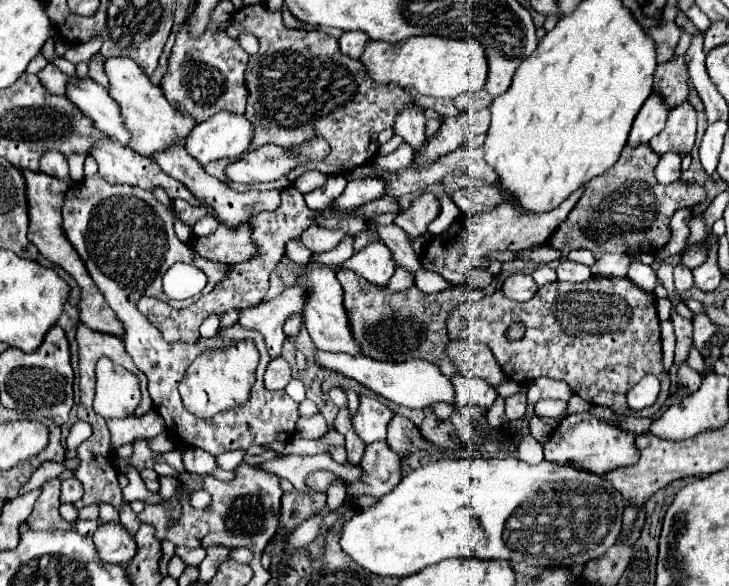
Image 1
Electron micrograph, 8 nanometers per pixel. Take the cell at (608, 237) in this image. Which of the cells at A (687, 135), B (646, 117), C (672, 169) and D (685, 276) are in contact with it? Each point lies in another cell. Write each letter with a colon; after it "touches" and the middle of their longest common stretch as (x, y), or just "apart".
A: touches (652, 150)
B: touches (636, 147)
C: touches (656, 178)
D: apart

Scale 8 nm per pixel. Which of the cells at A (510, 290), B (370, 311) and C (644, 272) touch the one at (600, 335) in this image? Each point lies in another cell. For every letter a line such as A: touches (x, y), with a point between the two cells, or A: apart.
A: touches (514, 299)
B: touches (448, 316)
C: touches (638, 286)

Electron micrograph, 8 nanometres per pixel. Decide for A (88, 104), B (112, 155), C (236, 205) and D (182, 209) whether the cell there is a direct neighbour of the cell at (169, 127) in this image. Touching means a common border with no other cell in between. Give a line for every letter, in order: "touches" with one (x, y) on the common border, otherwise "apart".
A: touches (120, 115)
B: touches (136, 152)
C: touches (166, 148)
D: apart

